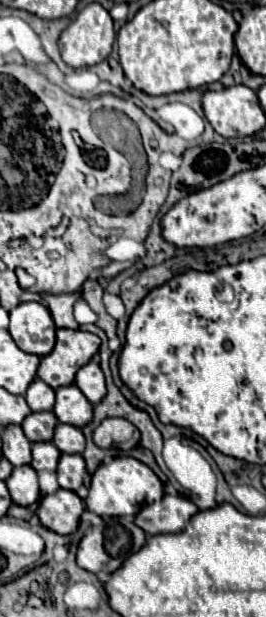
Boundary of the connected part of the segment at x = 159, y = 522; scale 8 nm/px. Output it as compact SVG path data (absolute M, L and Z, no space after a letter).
M163 496L161 502L149 504L135 514L135 524L149 536L181 532L185 528L183 520L199 512L199 508L181 496Z

